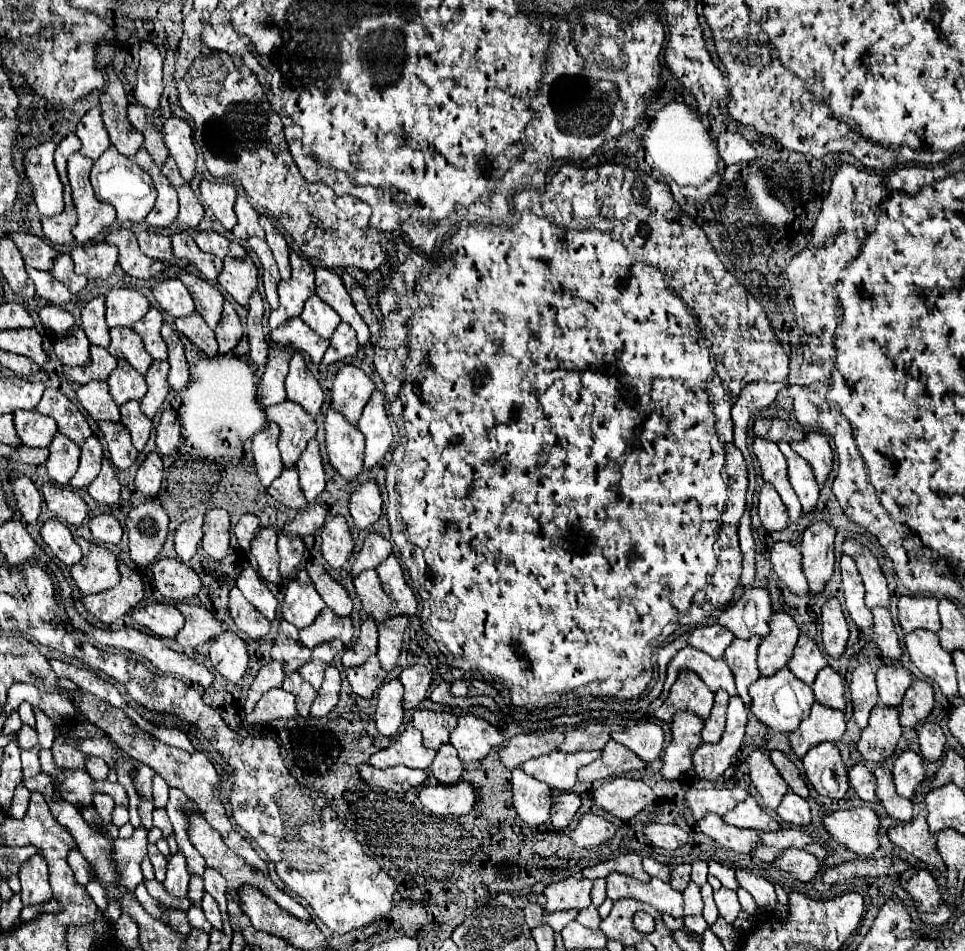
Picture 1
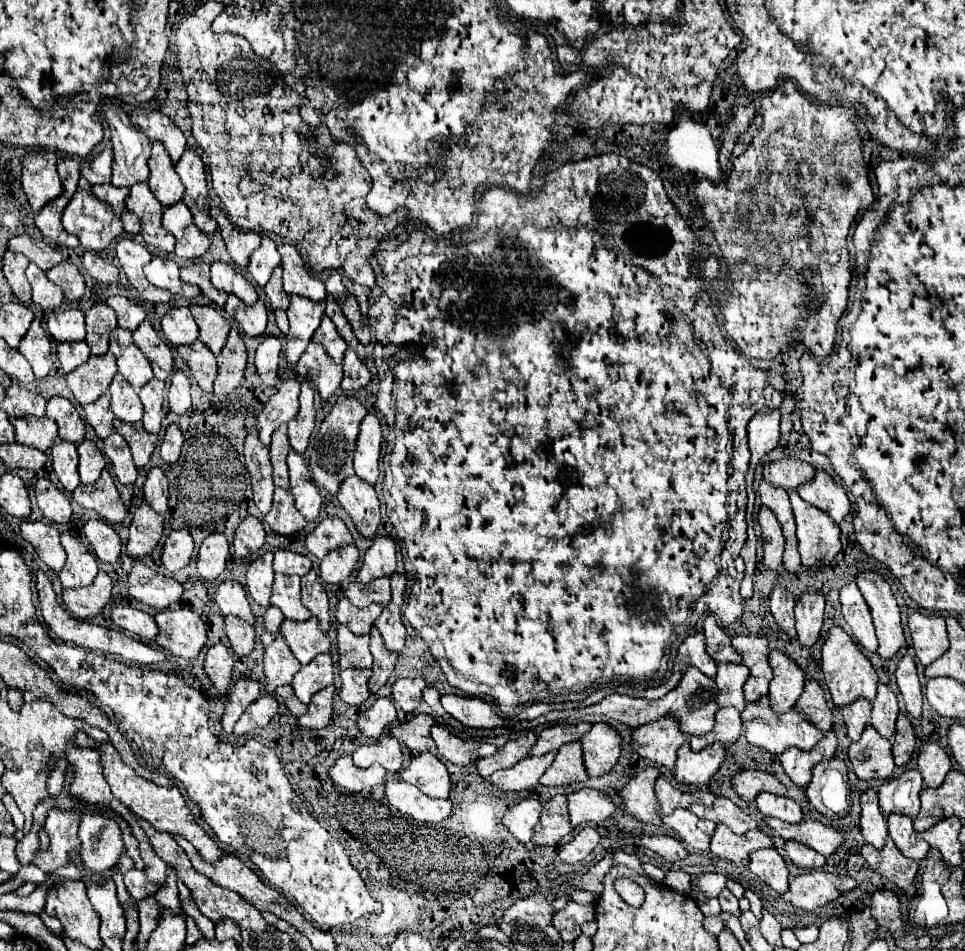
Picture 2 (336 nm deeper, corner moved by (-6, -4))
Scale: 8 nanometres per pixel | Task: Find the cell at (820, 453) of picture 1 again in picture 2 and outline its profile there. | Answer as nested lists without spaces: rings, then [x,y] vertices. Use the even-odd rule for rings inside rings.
[[[823,470],[815,472],[815,482],[811,482],[811,486],[803,486],[803,490],[797,492],[807,504],[827,512],[837,524],[849,514],[849,498],[845,490]]]

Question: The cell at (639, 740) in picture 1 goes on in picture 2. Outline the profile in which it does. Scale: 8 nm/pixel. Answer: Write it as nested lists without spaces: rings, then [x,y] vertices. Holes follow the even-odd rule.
[[[593,724],[579,742],[583,746],[587,776],[603,776],[617,764],[621,752],[621,736],[609,724]]]

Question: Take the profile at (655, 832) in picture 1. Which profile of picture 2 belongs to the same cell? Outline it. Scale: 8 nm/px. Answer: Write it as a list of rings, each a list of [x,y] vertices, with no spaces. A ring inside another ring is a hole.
[[[643,836],[643,844],[669,862],[677,862],[687,856],[687,850],[673,836]]]

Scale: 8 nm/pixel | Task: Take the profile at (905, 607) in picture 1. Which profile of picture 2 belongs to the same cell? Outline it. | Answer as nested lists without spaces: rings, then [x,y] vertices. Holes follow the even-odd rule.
[[[913,612],[909,616],[909,632],[913,638],[913,648],[923,666],[929,666],[933,660],[945,654],[949,640],[945,630],[945,618],[941,616],[925,616]]]

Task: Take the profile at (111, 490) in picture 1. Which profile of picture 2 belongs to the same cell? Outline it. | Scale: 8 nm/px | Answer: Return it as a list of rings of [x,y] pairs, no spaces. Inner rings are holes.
[[[107,470],[101,472],[99,480],[93,484],[79,484],[73,492],[73,500],[89,510],[95,510],[103,520],[119,524],[125,518],[125,506]]]

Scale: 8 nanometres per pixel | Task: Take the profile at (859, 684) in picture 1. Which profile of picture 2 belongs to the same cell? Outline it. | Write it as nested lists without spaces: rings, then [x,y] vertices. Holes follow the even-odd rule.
[[[859,700],[859,702],[853,702],[851,706],[843,708],[843,720],[845,720],[845,726],[847,726],[847,736],[857,742],[861,732],[867,728],[869,724],[869,716],[871,716],[871,702],[867,700]]]

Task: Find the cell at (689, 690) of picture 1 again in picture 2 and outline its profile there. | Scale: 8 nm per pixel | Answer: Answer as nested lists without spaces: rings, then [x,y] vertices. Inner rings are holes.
[[[659,718],[631,732],[631,750],[639,758],[669,770],[673,770],[677,748],[683,742],[685,738],[679,734],[679,726],[675,726],[673,718]]]

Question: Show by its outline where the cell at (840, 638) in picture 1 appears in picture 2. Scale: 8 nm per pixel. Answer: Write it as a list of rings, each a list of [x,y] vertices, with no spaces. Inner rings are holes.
[[[831,628],[825,644],[823,644],[823,660],[821,660],[821,670],[823,670],[823,678],[825,684],[831,692],[833,704],[837,708],[849,706],[851,702],[865,698],[865,700],[873,700],[875,698],[875,688],[877,688],[877,672],[871,666],[871,662],[867,660],[867,656],[857,648],[857,644],[841,630],[841,628]]]

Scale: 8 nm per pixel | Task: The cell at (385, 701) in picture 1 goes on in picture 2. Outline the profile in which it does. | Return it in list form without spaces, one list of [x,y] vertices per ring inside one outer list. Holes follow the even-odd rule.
[[[377,698],[365,712],[361,712],[357,728],[361,730],[363,736],[379,740],[395,722],[395,718],[397,718],[397,712],[393,702],[387,698]]]

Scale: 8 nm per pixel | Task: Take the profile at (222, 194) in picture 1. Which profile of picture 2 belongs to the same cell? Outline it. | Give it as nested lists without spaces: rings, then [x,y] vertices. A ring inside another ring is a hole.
[[[221,214],[221,218],[217,218],[217,224],[219,224],[219,232],[225,240],[227,252],[231,254],[233,262],[241,268],[247,268],[251,252],[257,250],[261,244],[261,236],[255,232],[245,232],[245,230],[233,226],[225,214]]]

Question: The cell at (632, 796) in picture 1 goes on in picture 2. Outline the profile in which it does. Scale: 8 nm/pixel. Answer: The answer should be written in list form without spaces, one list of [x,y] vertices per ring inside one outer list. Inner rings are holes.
[[[583,788],[567,794],[567,810],[569,810],[571,826],[577,828],[587,822],[607,820],[613,814],[615,804],[603,792]]]

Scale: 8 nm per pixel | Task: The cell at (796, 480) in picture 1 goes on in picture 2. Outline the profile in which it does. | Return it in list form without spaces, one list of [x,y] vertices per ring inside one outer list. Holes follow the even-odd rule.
[[[789,494],[795,522],[797,522],[797,538],[799,538],[799,556],[801,566],[807,570],[819,570],[821,566],[833,566],[835,556],[841,550],[841,532],[827,514],[807,506],[799,498],[799,494]]]

